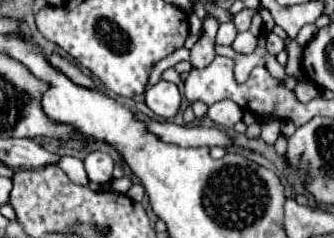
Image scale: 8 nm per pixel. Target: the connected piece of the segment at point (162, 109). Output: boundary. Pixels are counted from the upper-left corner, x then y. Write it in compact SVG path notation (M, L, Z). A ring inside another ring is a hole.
M158 81L146 89L146 105L164 119L172 119L180 109L180 91L174 83Z

